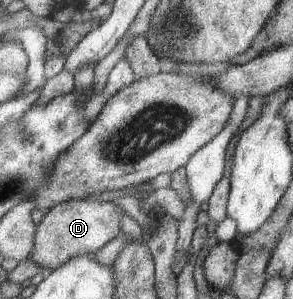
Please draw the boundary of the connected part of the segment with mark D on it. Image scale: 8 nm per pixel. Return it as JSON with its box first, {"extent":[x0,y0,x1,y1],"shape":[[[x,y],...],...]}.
{"extent":[31,199,123,273],"shape":[[[77,199],[58,204],[39,223],[31,258],[38,265],[41,265],[46,273],[58,269],[73,257],[84,254],[94,255],[106,244],[109,244],[109,241],[116,239],[121,234],[121,218],[123,218],[123,208],[120,208],[113,201],[99,202],[91,199]]]}

